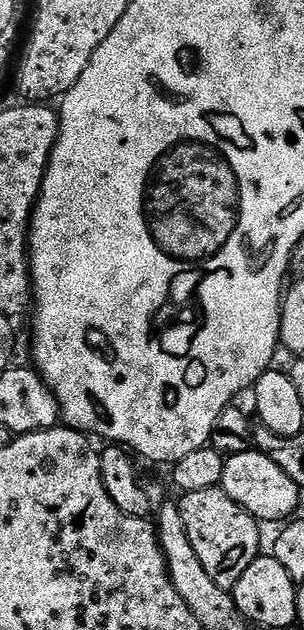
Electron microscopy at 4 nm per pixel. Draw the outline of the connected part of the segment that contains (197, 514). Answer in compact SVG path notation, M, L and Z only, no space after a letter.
M220 486L181 494L179 505L183 528L187 528L191 548L195 548L203 568L207 568L207 576L211 576L211 580L215 580L219 588L231 592L235 584L239 584L239 576L243 576L243 572L247 572L247 568L251 568L253 561L262 553L262 527L256 518L239 508L239 504L235 504L235 500L231 500L231 496L227 496L227 492Z

